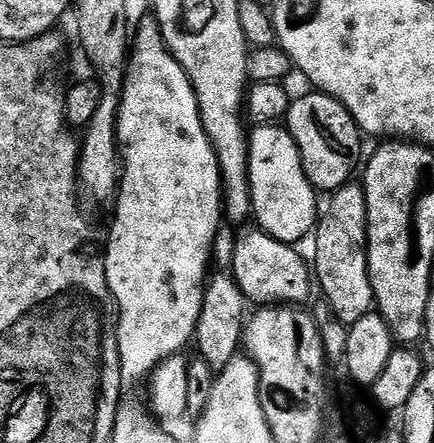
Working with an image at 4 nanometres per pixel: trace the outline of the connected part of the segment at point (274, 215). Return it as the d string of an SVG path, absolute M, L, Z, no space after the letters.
M273 124L252 127L247 149L251 159L251 207L254 219L259 219L258 227L275 240L280 240L282 244L295 246L298 245L298 240L305 239L307 235L308 239L316 231L317 221L321 216L321 204L319 208L318 202L315 201L317 190L305 174L299 147L291 133L286 127Z

